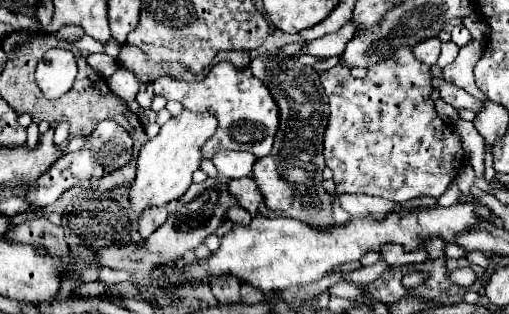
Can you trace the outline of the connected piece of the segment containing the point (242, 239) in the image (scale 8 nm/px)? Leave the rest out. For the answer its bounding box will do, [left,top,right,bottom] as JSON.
[185,201,479,291]

